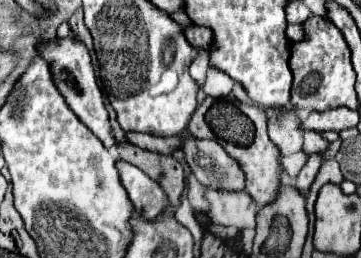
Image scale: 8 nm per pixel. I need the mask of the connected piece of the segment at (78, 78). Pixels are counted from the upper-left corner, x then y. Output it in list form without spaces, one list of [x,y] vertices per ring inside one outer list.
[[[68,36],[62,42],[54,40],[52,44],[40,44],[40,52],[42,52],[44,60],[52,62],[52,74],[54,74],[56,88],[66,98],[68,106],[72,108],[72,112],[102,140],[102,144],[108,150],[114,148],[118,144],[118,140],[116,140],[116,136],[112,132],[112,126],[110,126],[110,120],[108,120],[108,110],[104,106],[102,92],[98,88],[96,74],[94,74],[94,68],[92,68],[92,62],[90,62],[90,54],[88,54],[86,46],[82,42],[76,42],[74,38]]]

